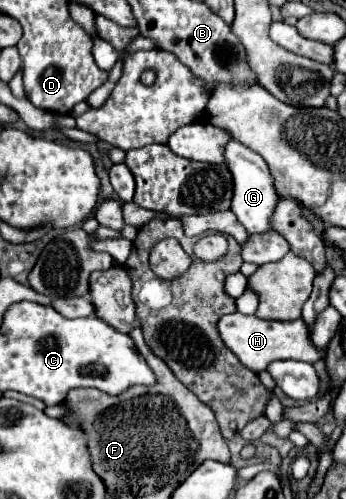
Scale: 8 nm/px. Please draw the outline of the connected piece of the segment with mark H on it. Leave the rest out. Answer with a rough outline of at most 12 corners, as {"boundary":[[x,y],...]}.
{"boundary":[[231,313],[223,343],[253,373],[321,359],[307,325]]}

